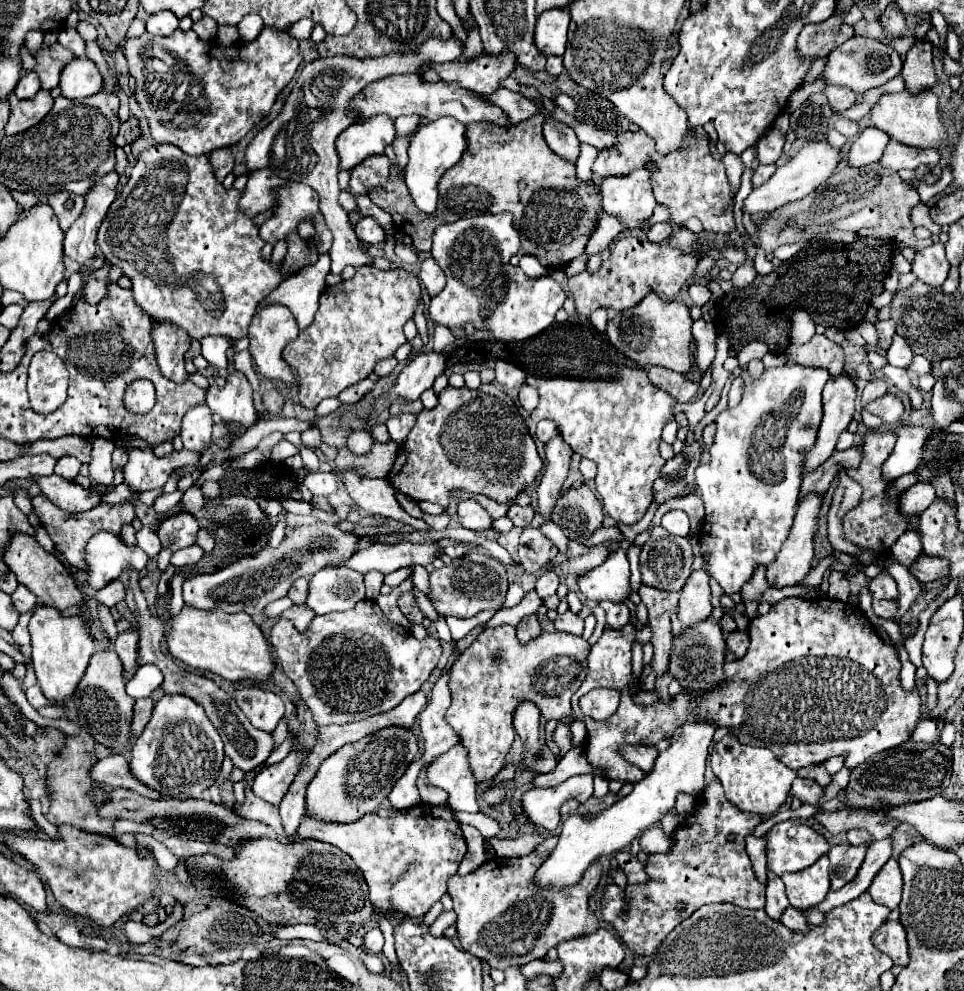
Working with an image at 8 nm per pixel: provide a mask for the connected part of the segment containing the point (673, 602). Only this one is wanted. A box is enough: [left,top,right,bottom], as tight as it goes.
[638,585,678,675]

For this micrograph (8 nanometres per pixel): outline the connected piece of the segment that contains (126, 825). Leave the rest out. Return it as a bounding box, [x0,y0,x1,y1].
[114,821,154,837]

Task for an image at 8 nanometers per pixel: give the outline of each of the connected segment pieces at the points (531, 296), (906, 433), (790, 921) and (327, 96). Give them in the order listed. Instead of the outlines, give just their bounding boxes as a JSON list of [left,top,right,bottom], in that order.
[[428,213,566,343],[882,425,934,483],[782,907,810,933],[244,37,462,275]]

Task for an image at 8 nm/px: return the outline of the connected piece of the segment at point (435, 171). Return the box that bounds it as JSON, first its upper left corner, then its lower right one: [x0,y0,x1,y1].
[404,117,466,213]

